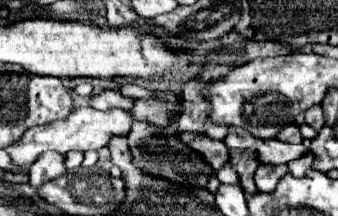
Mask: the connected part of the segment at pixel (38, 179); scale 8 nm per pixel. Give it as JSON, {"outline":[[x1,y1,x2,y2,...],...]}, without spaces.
{"outline":[[45,152,45,156,39,156,39,160,29,168,29,184,37,190,45,182,63,176,63,172,67,172,63,156,57,156,57,152]]}

